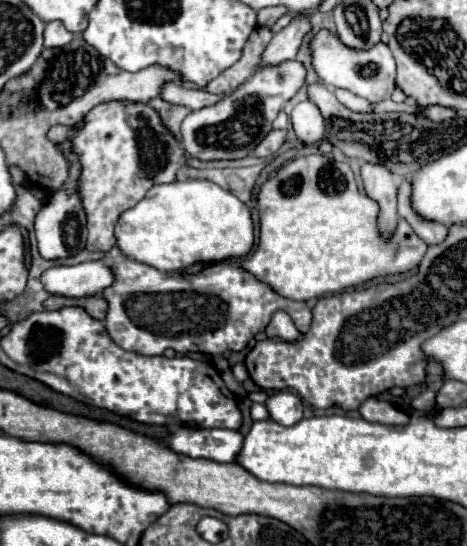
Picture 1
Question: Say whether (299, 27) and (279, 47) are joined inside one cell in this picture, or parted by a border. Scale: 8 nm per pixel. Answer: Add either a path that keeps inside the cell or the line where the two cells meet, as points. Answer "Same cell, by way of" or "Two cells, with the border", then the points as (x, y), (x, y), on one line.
Same cell, by way of (290, 35)

